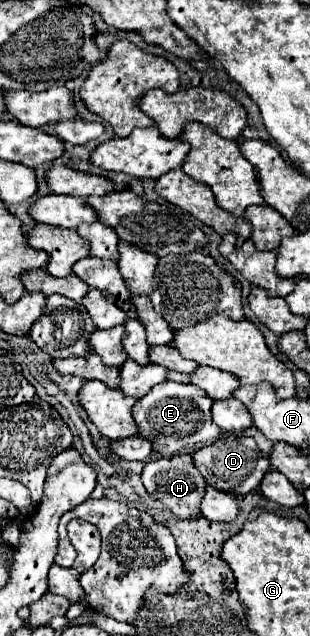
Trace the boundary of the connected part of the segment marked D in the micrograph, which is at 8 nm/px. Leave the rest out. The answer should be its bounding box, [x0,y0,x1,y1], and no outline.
[192,435,270,495]

